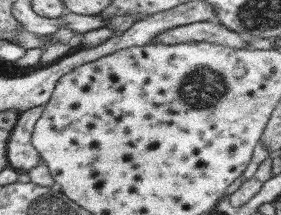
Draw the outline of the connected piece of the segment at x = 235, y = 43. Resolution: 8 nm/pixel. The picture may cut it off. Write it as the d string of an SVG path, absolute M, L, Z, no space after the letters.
M215 21L185 24L159 32L152 43L175 45L189 42L208 42L210 44L229 45L232 48L245 48L245 37Z

